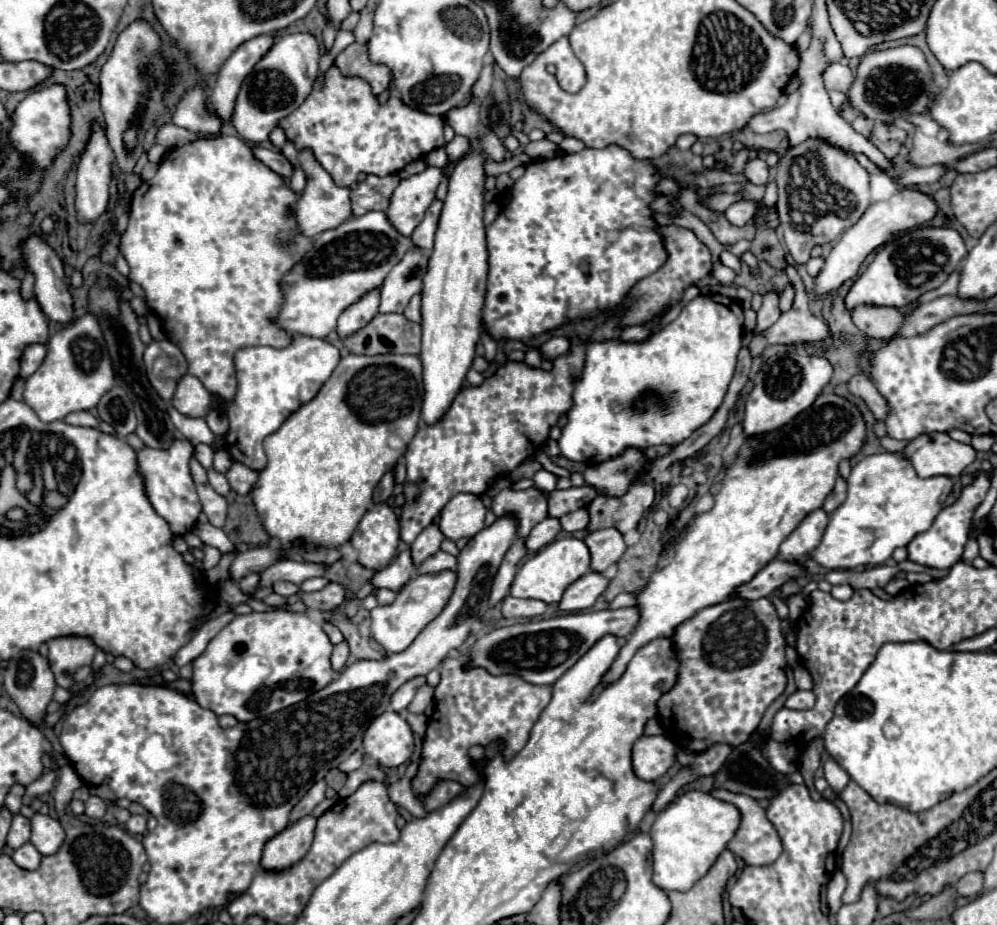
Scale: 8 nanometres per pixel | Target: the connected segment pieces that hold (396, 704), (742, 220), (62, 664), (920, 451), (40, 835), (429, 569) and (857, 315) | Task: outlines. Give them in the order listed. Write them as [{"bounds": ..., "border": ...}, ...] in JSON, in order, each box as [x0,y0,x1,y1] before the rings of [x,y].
[{"bounds":[391,677,425,713],"border":[[[415,677],[415,679],[409,679],[407,683],[403,683],[403,687],[399,687],[393,697],[391,697],[391,709],[395,713],[403,713],[407,703],[411,703],[411,699],[415,697],[415,691],[425,683],[425,677]]]},{"bounds":[725,200,755,227],"border":[[[742,200],[732,204],[725,212],[727,220],[737,227],[743,227],[753,219],[755,214],[755,202]]]},{"bounds":[49,635,97,689],"border":[[[65,635],[49,641],[49,663],[55,675],[55,683],[69,689],[73,683],[73,673],[81,665],[91,665],[97,645],[91,637]]]},{"bounds":[901,433,977,477],"border":[[[923,433],[905,445],[901,451],[905,461],[911,459],[917,475],[927,477],[959,477],[965,467],[975,461],[977,451],[971,445],[951,439],[947,433]]]},{"bounds":[31,811,65,855],"border":[[[39,811],[31,817],[31,843],[43,855],[55,853],[61,847],[63,839],[65,839],[63,827],[57,819],[53,819],[49,815],[43,815]]]},{"bounds":[417,551,457,573],"border":[[[437,551],[435,555],[427,557],[419,567],[417,567],[417,573],[439,573],[439,571],[455,571],[455,563],[457,559],[445,551]]]},{"bounds":[851,305,903,341],"border":[[[857,305],[851,309],[851,319],[863,333],[887,341],[891,339],[891,335],[895,335],[895,327],[899,327],[903,313],[895,307]]]}]

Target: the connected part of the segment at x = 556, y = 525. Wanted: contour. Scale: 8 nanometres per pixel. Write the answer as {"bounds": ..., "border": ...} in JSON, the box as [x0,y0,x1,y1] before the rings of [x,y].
{"bounds":[527,517,561,553],"border":[[[547,517],[543,519],[539,525],[533,527],[531,535],[527,537],[527,549],[531,553],[539,551],[541,547],[545,547],[547,543],[551,543],[557,535],[561,533],[561,523],[557,517]]]}

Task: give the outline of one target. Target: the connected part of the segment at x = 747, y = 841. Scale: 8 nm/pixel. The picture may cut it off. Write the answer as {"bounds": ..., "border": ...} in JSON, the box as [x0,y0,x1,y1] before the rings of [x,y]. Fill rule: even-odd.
{"bounds":[711,789,783,865],"border":[[[715,789],[711,791],[711,795],[721,801],[733,803],[741,813],[741,825],[739,825],[735,837],[727,843],[727,849],[733,855],[739,855],[747,865],[767,865],[767,863],[773,863],[781,855],[783,847],[779,843],[779,835],[777,835],[775,827],[771,825],[771,821],[767,819],[765,809],[755,799],[751,799],[747,795],[739,795],[739,793],[731,793],[731,791],[715,791]]]}

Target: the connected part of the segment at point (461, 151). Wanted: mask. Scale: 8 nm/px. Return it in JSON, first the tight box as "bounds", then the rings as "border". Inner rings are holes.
{"bounds":[445,135,471,161],"border":[[[455,135],[455,139],[445,145],[445,149],[447,149],[451,161],[457,161],[457,159],[461,159],[467,153],[467,149],[471,149],[471,141],[467,137]]]}

